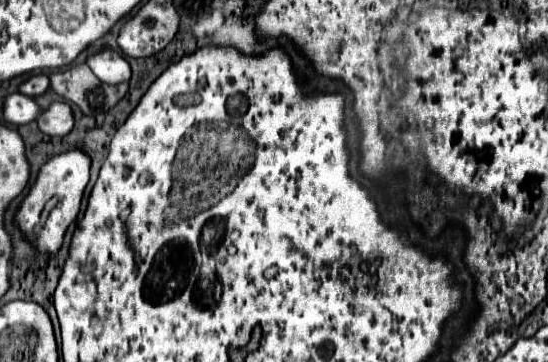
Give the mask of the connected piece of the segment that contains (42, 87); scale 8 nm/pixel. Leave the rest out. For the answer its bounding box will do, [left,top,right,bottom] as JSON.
[20,74,50,96]

